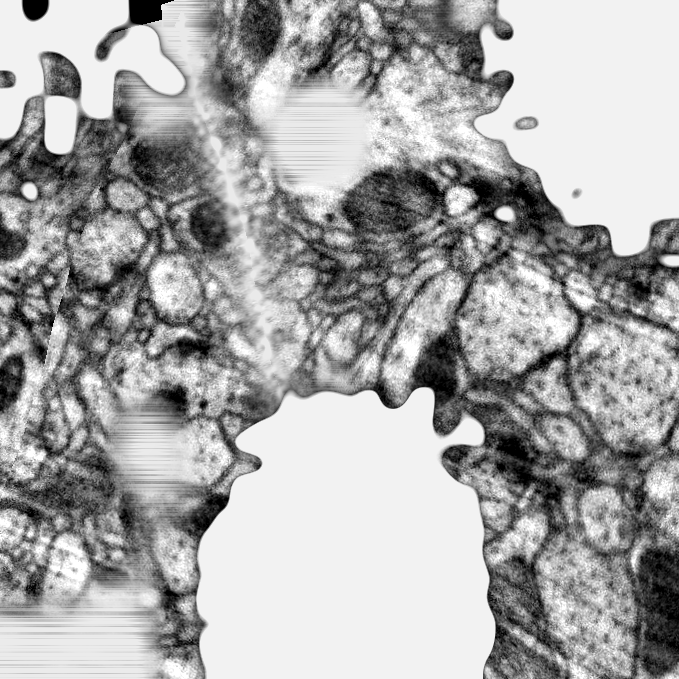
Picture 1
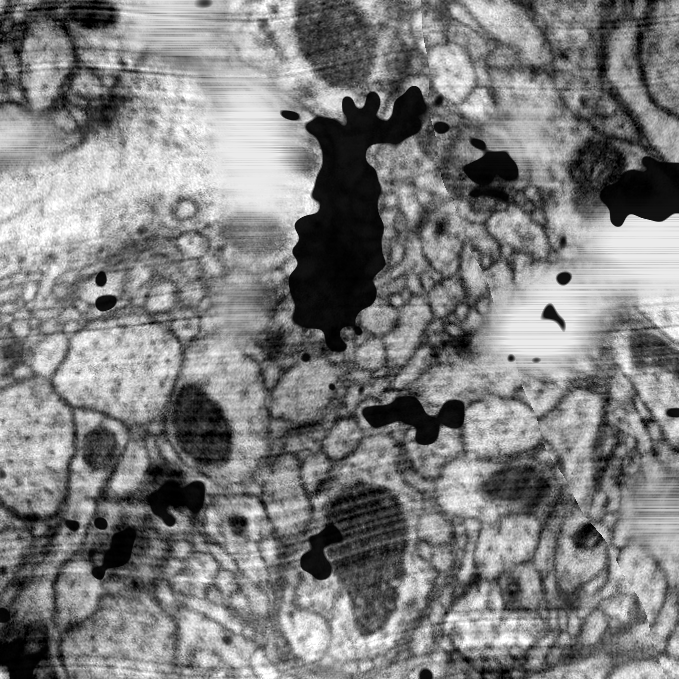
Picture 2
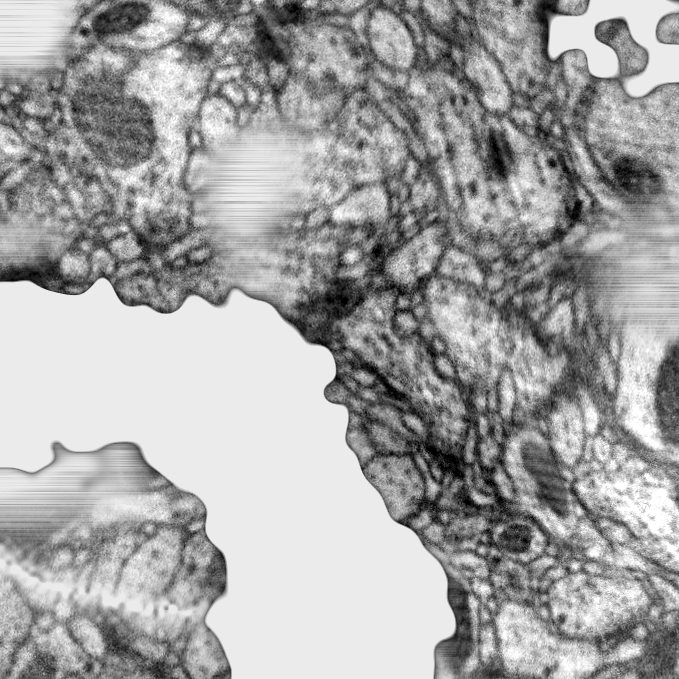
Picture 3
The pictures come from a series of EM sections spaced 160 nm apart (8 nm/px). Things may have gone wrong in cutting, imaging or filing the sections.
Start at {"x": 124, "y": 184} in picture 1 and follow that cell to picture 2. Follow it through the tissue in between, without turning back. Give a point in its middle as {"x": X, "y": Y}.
{"x": 513, "y": 225}

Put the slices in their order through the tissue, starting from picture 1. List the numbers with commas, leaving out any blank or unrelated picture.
1, 2, 3

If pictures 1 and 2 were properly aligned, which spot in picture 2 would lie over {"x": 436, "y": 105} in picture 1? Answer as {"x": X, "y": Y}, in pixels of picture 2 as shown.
{"x": 162, "y": 139}

